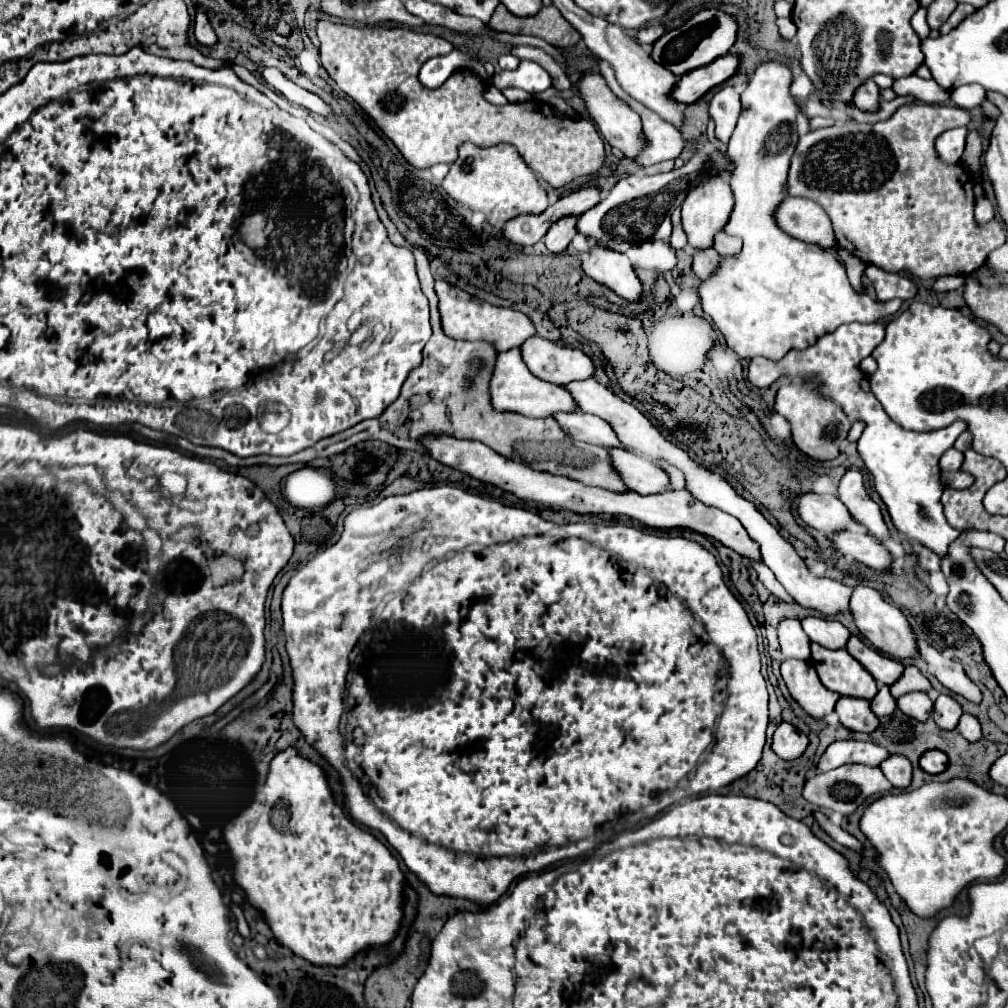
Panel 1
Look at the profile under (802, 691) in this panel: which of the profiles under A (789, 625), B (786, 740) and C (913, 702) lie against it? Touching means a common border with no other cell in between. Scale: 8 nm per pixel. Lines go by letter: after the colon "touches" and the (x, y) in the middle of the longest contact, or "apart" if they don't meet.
A: touches (797, 658)
B: apart
C: apart

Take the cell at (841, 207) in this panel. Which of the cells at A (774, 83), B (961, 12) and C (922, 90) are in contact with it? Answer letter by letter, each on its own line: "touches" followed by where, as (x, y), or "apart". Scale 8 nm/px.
A: touches (789, 165)
B: apart
C: touches (933, 103)

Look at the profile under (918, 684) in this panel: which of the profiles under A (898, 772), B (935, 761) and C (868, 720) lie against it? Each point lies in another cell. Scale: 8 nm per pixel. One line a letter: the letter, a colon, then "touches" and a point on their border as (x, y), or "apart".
A: apart
B: apart
C: apart

